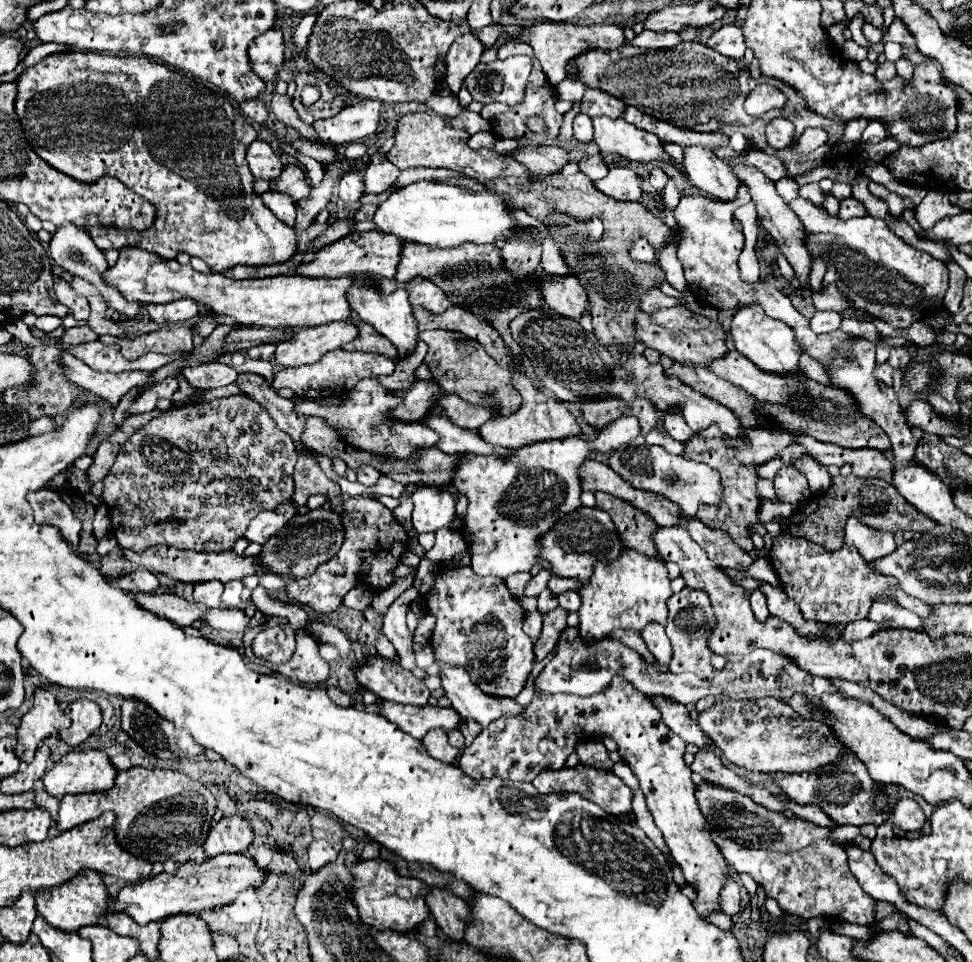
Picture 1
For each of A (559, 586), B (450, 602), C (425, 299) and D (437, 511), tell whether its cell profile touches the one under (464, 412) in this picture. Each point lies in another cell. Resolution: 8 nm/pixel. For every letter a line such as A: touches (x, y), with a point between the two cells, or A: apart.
A: apart
B: apart
C: apart
D: apart

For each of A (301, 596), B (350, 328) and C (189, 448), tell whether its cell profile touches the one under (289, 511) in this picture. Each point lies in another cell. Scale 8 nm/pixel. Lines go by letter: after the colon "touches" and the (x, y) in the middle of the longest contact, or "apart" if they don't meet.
A: apart
B: apart
C: touches (269, 509)

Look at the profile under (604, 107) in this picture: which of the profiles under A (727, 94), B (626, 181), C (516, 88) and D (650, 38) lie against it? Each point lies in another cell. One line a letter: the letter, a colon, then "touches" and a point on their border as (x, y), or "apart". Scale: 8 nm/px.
A: touches (607, 93)
B: apart
C: apart
D: apart

